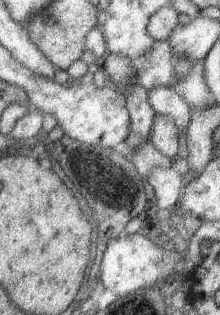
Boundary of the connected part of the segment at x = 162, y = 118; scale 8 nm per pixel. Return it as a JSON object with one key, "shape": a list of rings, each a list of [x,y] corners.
{"shape":[[[155,114],[152,118],[148,140],[161,155],[173,161],[177,153],[177,126],[167,114]]]}

